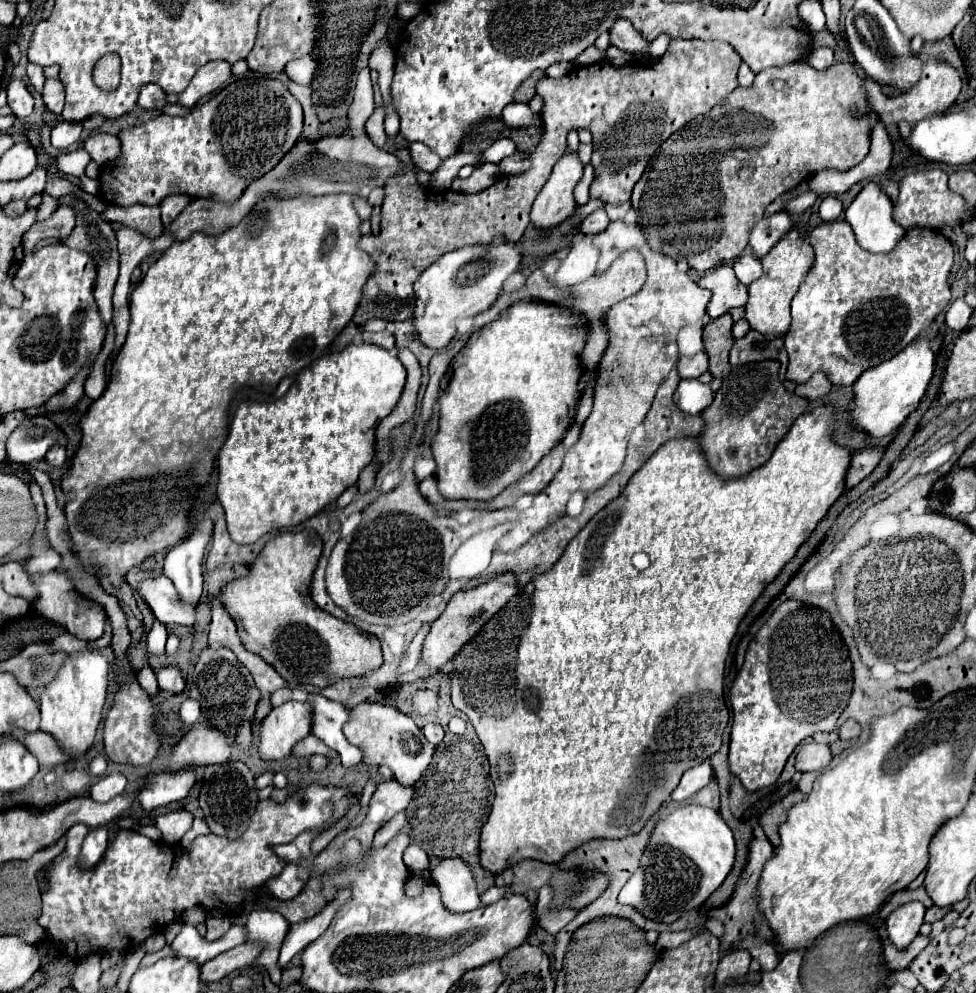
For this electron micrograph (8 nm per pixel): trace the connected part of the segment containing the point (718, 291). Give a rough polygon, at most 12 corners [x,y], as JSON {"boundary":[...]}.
{"boundary":[[718,265],[698,285],[712,291],[712,319],[746,305],[748,287],[730,265]]}

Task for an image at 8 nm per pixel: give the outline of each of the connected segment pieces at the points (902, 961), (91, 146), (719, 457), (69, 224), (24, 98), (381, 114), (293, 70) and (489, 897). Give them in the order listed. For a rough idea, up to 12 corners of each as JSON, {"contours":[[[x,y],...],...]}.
{"contours":[[[918,935],[906,949],[886,941],[884,955],[892,971],[906,969],[930,943]],[[110,133],[86,139],[92,161],[104,165],[120,155],[120,139]],[[778,361],[732,367],[700,445],[726,477],[766,463],[808,399]],[[60,207],[22,238],[25,255],[43,239],[62,241],[74,229],[74,213]],[[10,81],[8,107],[16,117],[32,113],[34,99],[24,81]],[[376,105],[366,121],[374,145],[384,147],[386,105]],[[312,55],[288,61],[284,73],[310,85],[316,71]],[[510,885],[490,887],[480,899],[482,905],[494,903],[510,891]]]}

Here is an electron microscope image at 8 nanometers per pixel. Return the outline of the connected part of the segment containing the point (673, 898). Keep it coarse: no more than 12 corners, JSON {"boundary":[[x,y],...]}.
{"boundary":[[718,811],[656,823],[618,901],[674,923],[734,865]]}

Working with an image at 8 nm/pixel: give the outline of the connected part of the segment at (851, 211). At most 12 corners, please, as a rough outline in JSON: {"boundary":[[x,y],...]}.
{"boundary":[[872,181],[844,211],[870,253],[892,251],[904,235],[890,197]]}

